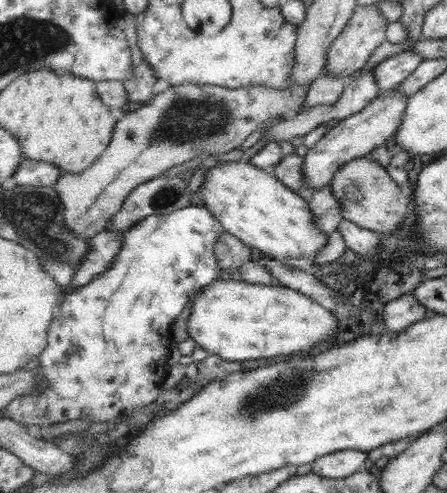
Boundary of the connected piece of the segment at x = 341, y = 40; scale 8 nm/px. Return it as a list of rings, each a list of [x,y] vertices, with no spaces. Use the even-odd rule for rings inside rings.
[[[379,2],[368,6],[355,6],[353,13],[340,34],[331,42],[326,53],[325,66],[321,73],[335,75],[335,77],[346,78],[359,70],[372,55],[373,50],[383,41],[385,28],[388,26],[387,20],[383,18],[378,8]]]

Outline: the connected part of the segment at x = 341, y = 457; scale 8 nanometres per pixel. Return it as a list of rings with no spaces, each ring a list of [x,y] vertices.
[[[338,451],[316,458],[310,464],[315,475],[324,477],[345,477],[364,469],[368,465],[367,453]]]

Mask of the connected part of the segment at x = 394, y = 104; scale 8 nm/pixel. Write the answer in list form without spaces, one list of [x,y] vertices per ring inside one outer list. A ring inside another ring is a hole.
[[[387,89],[379,93],[367,106],[359,112],[339,121],[334,128],[329,129],[321,140],[302,153],[301,175],[305,175],[305,187],[317,190],[327,185],[337,172],[337,168],[349,160],[365,157],[374,148],[384,146],[387,140],[393,138],[393,132],[401,125],[402,114],[405,111],[405,102],[408,96],[403,91]]]

